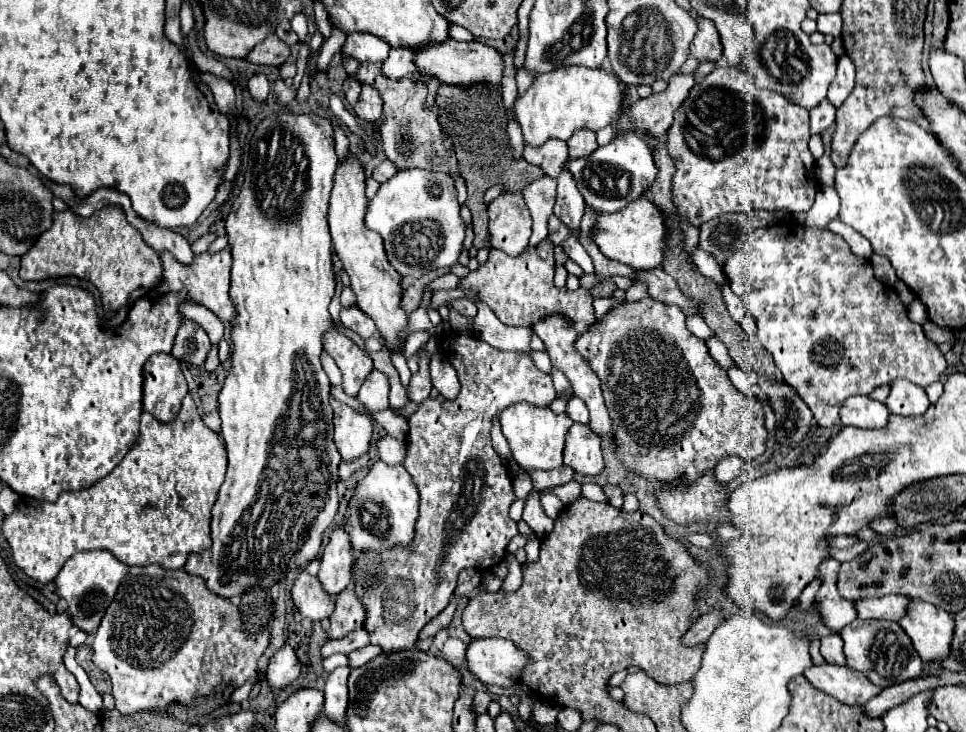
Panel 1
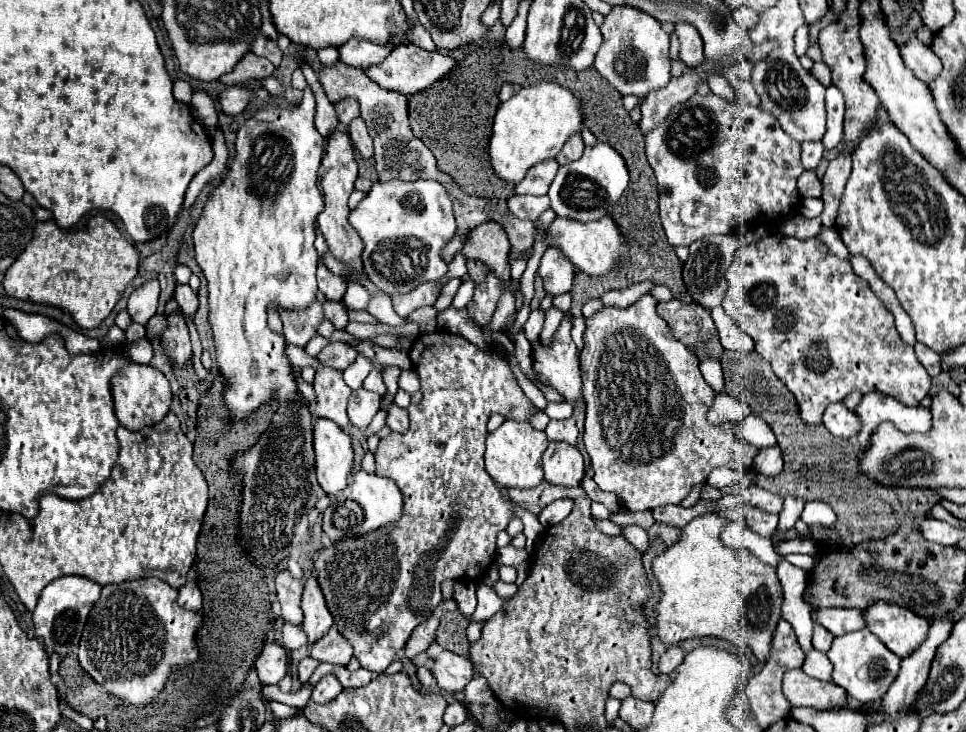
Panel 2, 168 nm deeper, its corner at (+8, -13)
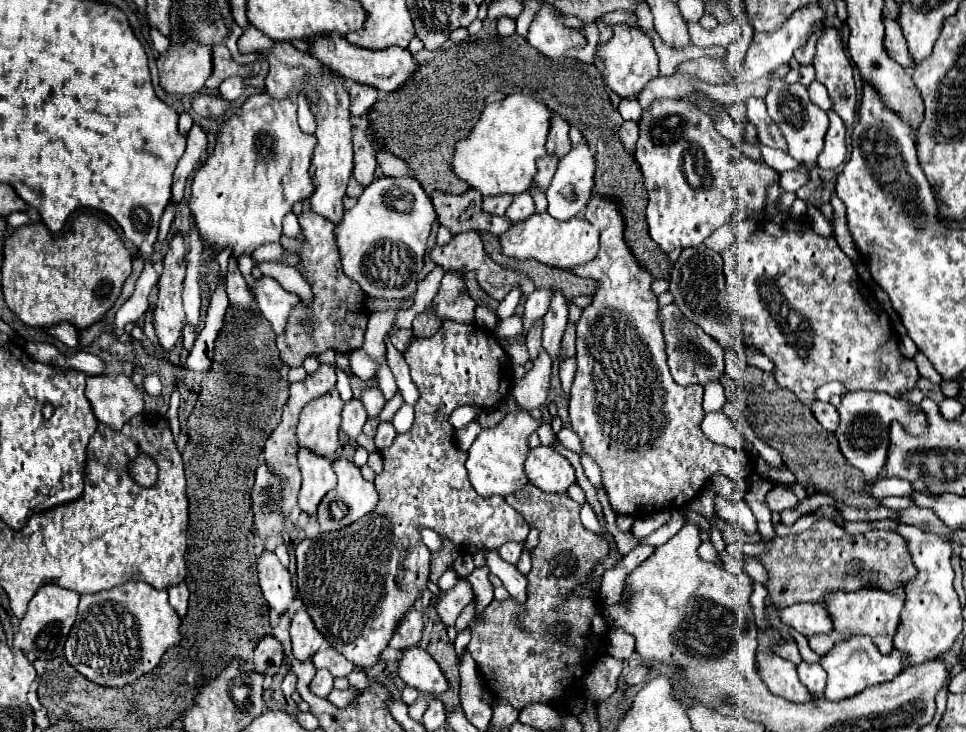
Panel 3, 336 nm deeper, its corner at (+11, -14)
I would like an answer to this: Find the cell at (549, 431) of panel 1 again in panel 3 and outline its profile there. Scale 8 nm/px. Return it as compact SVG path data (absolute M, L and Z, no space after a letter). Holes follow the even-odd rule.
M511 411L503 417L503 421L487 431L481 431L479 437L473 441L473 445L467 449L467 473L473 489L481 497L491 497L499 495L505 497L509 493L515 493L527 485L527 475L523 471L523 463L527 459L529 447L527 447L527 437L539 429L539 425L545 419L533 419L529 413L523 411Z

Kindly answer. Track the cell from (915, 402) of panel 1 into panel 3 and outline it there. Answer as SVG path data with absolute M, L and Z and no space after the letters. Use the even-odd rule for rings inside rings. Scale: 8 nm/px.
M851 391L841 399L837 407L841 419L835 437L839 441L839 449L845 455L845 459L863 473L867 485L875 483L883 473L889 449L889 427L893 421L899 421L913 435L927 431L927 417L921 411L909 411L909 407L911 403L905 399L895 399L887 393L875 393L875 391Z

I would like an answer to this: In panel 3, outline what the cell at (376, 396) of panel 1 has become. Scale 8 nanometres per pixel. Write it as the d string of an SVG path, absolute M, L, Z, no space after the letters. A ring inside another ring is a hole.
M351 399L343 405L343 411L341 411L341 429L351 437L355 439L357 435L361 435L361 429L367 421L367 413L365 413L365 407L361 401L357 399Z

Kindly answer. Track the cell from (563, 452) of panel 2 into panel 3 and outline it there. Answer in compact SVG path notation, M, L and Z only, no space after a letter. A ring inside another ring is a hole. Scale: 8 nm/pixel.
M535 447L525 461L525 473L545 493L563 493L575 483L573 465L551 447Z

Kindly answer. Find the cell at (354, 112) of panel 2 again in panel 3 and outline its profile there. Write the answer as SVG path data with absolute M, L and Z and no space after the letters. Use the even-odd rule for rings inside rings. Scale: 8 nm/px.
M351 83L349 95L351 95L351 113L353 115L363 115L365 111L369 111L371 103L377 101L379 91L375 87L367 87L367 85L361 85L361 83Z

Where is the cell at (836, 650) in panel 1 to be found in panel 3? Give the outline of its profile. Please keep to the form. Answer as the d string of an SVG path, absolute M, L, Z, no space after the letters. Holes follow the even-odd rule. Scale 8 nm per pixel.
M801 663L797 667L799 673L799 681L807 687L807 691L813 695L813 699L823 697L823 689L825 689L825 671L819 663Z

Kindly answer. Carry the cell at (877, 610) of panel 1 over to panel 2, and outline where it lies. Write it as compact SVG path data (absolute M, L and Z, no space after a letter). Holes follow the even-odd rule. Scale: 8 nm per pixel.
M824 608L812 614L812 618L826 626L834 636L842 636L846 632L866 628L866 612L864 610L848 610L848 608Z

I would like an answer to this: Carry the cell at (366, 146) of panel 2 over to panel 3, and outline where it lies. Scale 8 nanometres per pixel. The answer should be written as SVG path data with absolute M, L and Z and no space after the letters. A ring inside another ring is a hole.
M353 129L353 177L359 181L359 185L367 187L373 181L375 169L377 169L377 161L375 161L375 151L371 141L367 139L365 131L361 129Z

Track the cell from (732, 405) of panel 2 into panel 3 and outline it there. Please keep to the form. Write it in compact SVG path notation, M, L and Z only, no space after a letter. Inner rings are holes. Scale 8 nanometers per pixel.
M723 411L705 413L701 429L717 445L727 445L735 451L745 451L745 447L747 447L747 443L743 441L743 437L737 433L731 419Z

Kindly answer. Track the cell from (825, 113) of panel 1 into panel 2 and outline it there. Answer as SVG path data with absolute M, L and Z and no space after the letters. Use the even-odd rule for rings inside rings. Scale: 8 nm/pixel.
M804 142L802 144L802 164L806 170L816 170L820 158L822 158L824 146L822 142Z

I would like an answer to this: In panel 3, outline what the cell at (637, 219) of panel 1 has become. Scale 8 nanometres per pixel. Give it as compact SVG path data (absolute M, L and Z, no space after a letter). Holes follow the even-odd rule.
M533 213L529 219L513 223L503 235L499 235L501 253L519 261L535 259L549 267L571 269L575 265L589 263L597 257L599 251L599 231L585 219L571 219L559 221L553 219L549 213Z

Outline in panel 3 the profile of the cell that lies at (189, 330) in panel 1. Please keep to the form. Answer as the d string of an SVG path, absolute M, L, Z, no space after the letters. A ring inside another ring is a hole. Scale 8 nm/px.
M177 233L171 241L169 241L169 249L163 257L163 273L159 275L157 281L157 305L153 309L153 327L155 327L155 335L159 339L159 345L165 351L171 351L175 347L175 343L181 337L181 329L183 329L183 321L185 321L185 311L183 311L183 303L181 303L181 291L183 291L183 281L185 281L185 253L187 253L187 245L181 233Z

